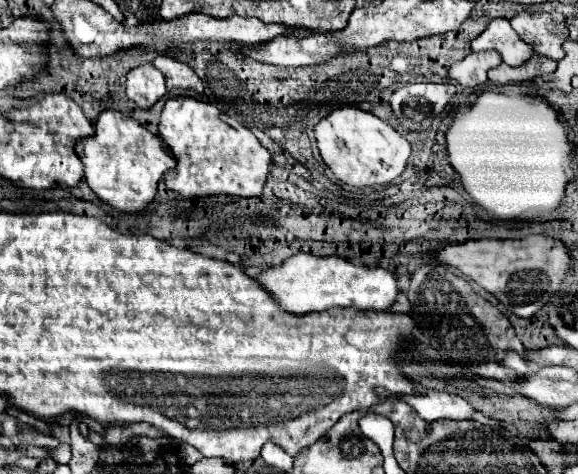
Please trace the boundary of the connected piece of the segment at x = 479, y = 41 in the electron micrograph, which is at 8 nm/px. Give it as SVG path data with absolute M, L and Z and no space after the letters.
M495 18L489 22L489 26L471 40L471 50L481 52L481 50L497 50L503 58L505 64L517 66L523 64L533 56L531 44L521 40L517 32L511 28L507 18Z

